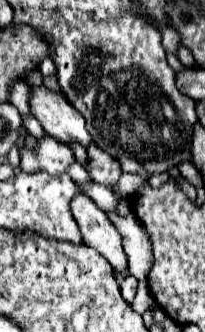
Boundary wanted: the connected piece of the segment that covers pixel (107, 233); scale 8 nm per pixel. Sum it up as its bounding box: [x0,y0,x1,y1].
[70,194,128,272]

